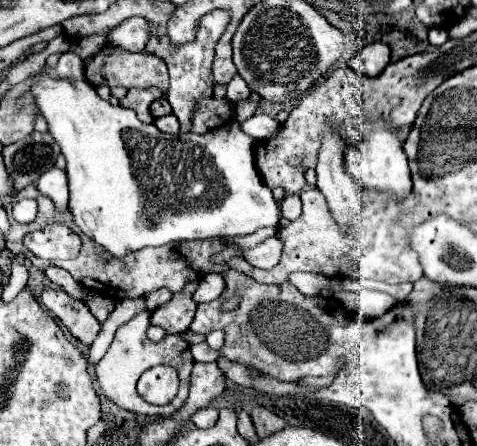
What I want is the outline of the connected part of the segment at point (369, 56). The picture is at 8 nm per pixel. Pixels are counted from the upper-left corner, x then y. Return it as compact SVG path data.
M384 43L366 45L350 63L358 77L378 77L390 63L390 49Z

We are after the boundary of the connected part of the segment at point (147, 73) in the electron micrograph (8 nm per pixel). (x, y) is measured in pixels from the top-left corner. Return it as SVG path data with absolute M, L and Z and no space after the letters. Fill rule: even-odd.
M106 45L96 59L92 59L86 67L86 79L92 85L100 85L100 79L104 85L108 87L126 87L126 89L148 89L150 85L160 89L160 91L168 91L168 71L164 61L158 61L158 57L148 55L148 53L128 53L126 49L120 47L110 47Z

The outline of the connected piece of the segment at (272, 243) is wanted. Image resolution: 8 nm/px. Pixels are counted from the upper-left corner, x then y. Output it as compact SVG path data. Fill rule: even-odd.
M276 235L244 251L244 259L258 269L272 269L280 261L280 255L282 255L282 241Z

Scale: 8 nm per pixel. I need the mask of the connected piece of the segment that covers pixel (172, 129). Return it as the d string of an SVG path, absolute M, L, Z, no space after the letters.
M174 115L158 117L158 119L154 121L154 125L156 125L162 133L172 133L172 135L176 135L176 133L180 131L180 123L178 123L178 119L176 119Z

